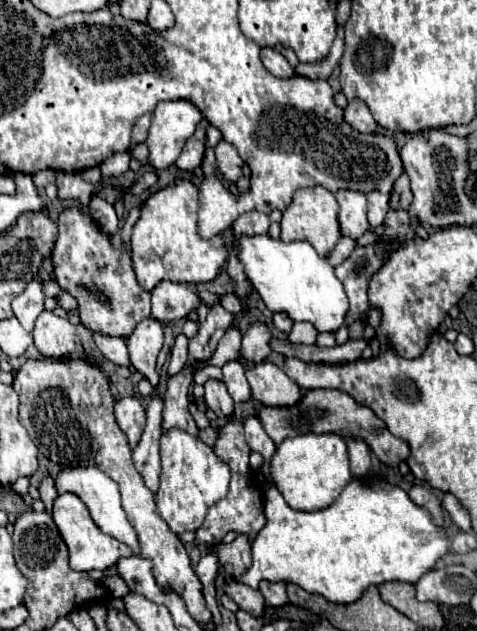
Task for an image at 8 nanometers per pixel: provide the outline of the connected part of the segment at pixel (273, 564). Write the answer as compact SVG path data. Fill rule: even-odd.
M377 477L353 479L331 507L313 513L291 509L281 493L271 487L265 499L265 517L267 523L253 541L253 565L243 577L239 577L253 589L259 587L261 579L285 581L295 583L309 593L319 593L331 603L353 603L369 585L381 585L385 581L417 583L417 579L431 571L449 551L445 529L433 523L431 513L415 505L401 487Z

